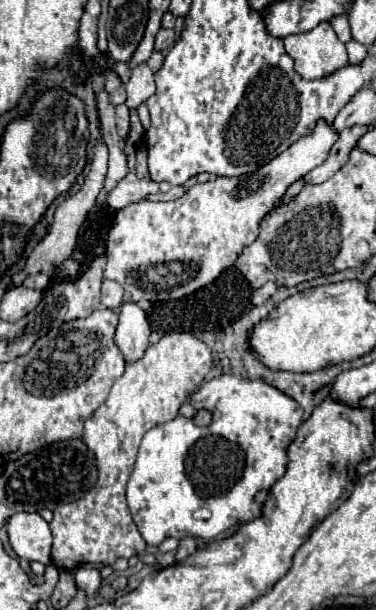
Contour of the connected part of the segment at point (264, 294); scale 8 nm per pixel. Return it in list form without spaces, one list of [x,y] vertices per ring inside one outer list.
[[[268,281],[264,287],[260,287],[260,289],[256,289],[256,291],[254,291],[252,303],[254,303],[256,307],[258,307],[258,305],[262,305],[264,301],[268,301],[268,299],[276,293],[276,289],[278,289],[278,287],[276,287],[272,281]]]

